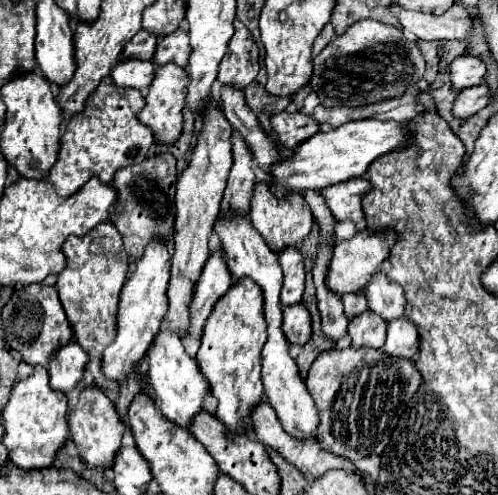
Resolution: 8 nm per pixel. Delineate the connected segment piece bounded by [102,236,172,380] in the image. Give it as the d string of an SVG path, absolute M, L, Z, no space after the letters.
M156 236L144 250L144 256L136 262L136 268L132 270L130 278L126 280L122 294L120 294L120 306L118 306L118 334L114 342L104 350L104 374L106 378L124 380L126 374L142 362L148 346L152 344L152 338L156 338L162 318L168 310L168 298L166 298L166 286L170 280L170 250L162 236Z

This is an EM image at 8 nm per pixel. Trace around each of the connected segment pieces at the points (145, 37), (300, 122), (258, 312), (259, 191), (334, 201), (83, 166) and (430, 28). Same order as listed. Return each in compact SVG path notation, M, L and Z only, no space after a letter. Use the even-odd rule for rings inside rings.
M140 30L126 46L120 58L128 58L128 56L136 56L140 60L152 60L154 52L156 52L156 44L158 44L158 36Z
M280 112L272 118L272 126L280 136L278 140L292 150L300 146L300 142L306 142L310 136L320 132L320 122L302 112Z
M250 278L236 280L230 290L216 302L212 314L208 316L208 322L204 324L204 336L202 346L198 350L196 362L200 366L200 372L206 376L212 388L212 396L216 396L216 418L226 426L226 432L238 434L244 428L244 416L250 416L250 410L264 398L262 378L260 378L260 346L264 346L264 338L268 332L264 330L264 294L260 294L260 286L252 282Z
M264 182L256 184L256 190L252 196L252 206L250 206L250 220L252 220L254 228L266 240L268 248L276 254L288 246L300 244L310 234L310 228L314 224L310 206L306 204L306 200L300 192L292 194L288 198L272 198L272 192L268 190L268 184L264 184Z
M352 178L322 190L328 208L336 220L352 220L354 224L364 224L362 198L372 190L372 184L366 178Z
M110 76L100 82L100 86L88 96L84 110L70 118L62 134L60 156L50 170L50 182L60 196L72 196L92 176L98 176L100 182L108 184L118 168L146 160L148 150L154 144L154 134L136 118L142 108L144 96L140 90L118 88Z
M454 4L444 16L404 10L400 6L392 6L392 14L406 32L420 40L466 40L474 26L470 12L462 4Z

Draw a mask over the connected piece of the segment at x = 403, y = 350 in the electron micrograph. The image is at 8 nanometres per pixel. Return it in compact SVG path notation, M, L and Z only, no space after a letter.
M396 318L388 322L388 338L384 344L384 352L398 358L414 358L418 352L420 336L414 322L406 318Z

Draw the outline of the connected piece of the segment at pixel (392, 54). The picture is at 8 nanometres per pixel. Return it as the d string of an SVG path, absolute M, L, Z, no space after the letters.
M360 20L352 24L342 36L334 38L322 52L312 60L314 74L310 80L312 90L320 96L322 106L334 108L334 106L368 106L374 102L390 100L390 98L402 98L406 92L412 92L416 84L424 78L426 62L422 58L422 52L418 48L418 42L412 38L406 38L404 32L396 26L376 22L376 20Z

